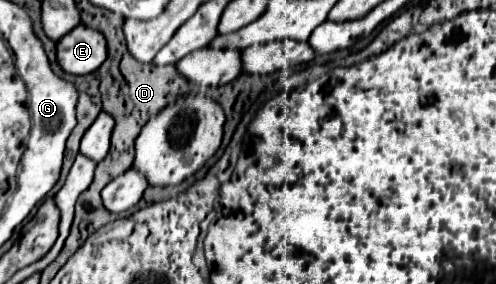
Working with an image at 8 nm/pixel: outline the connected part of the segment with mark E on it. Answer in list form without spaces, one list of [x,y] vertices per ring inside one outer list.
[[[78,24],[58,40],[58,62],[70,74],[90,74],[106,60],[106,40],[98,30]]]

